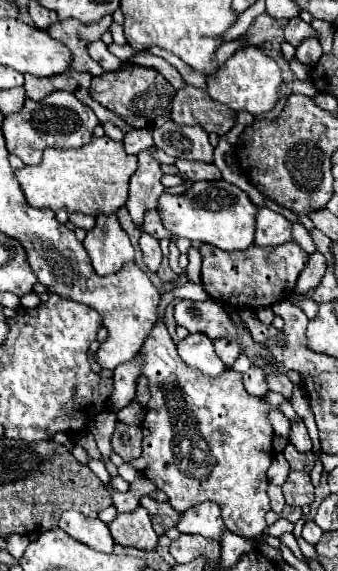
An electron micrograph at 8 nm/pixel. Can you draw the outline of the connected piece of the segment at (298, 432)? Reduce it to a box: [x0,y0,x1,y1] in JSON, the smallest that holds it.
[290,421,312,453]

